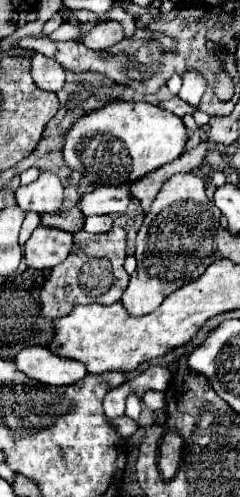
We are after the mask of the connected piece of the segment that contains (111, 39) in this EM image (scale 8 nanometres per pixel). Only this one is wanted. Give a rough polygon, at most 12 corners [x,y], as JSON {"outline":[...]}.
{"outline":[[118,21],[96,23],[82,43],[104,51],[124,37]]}

